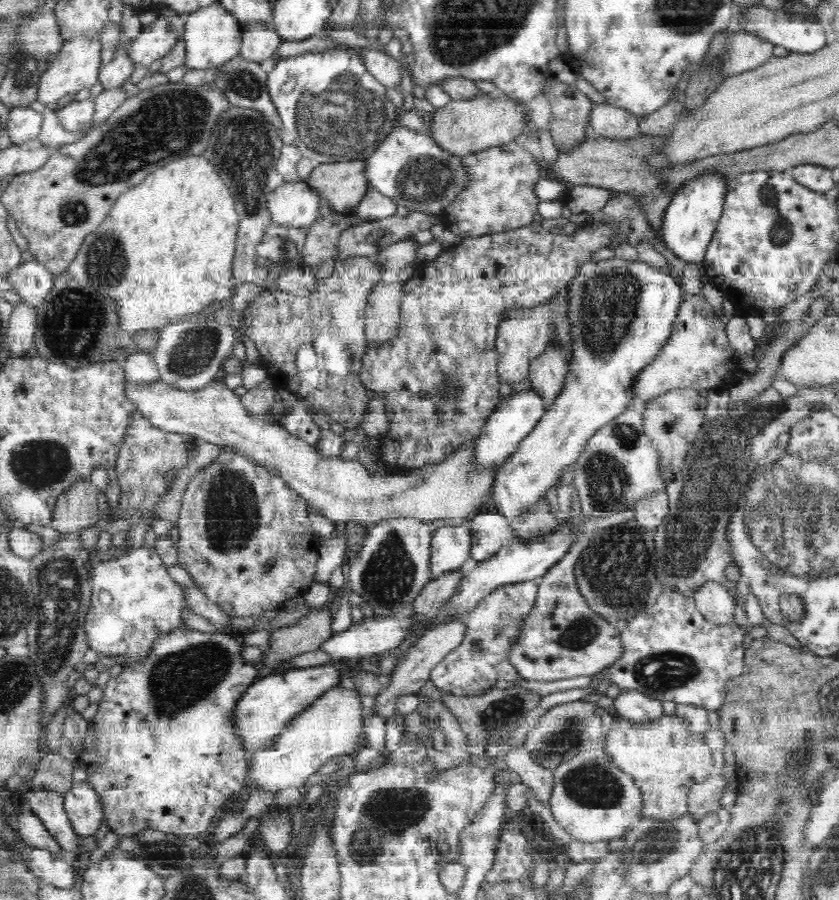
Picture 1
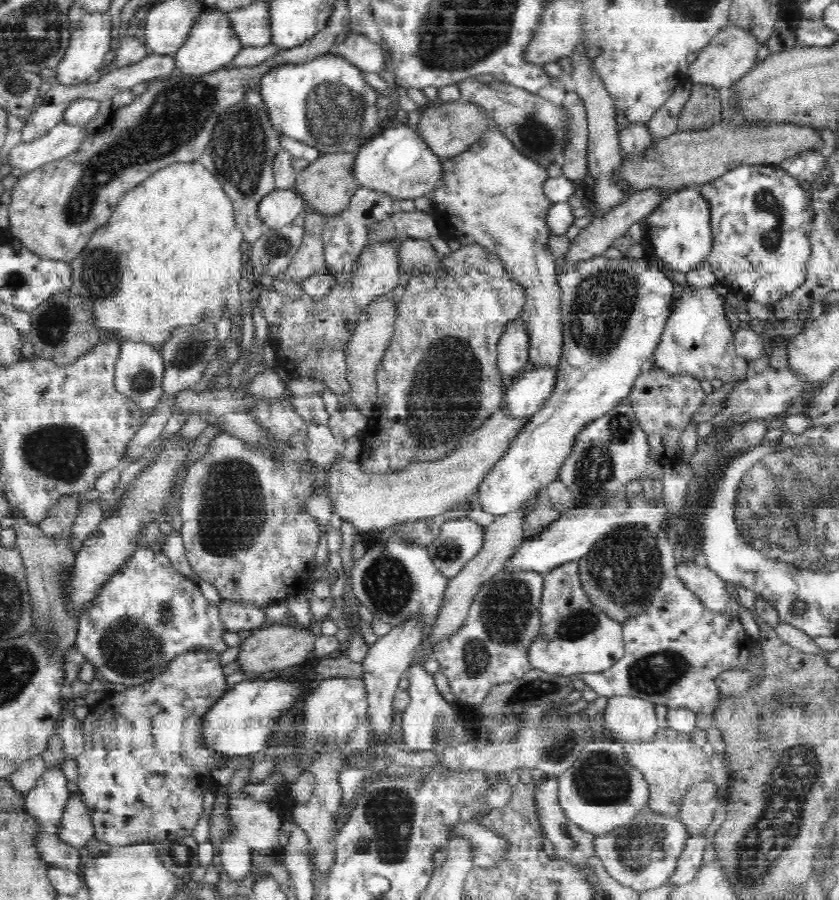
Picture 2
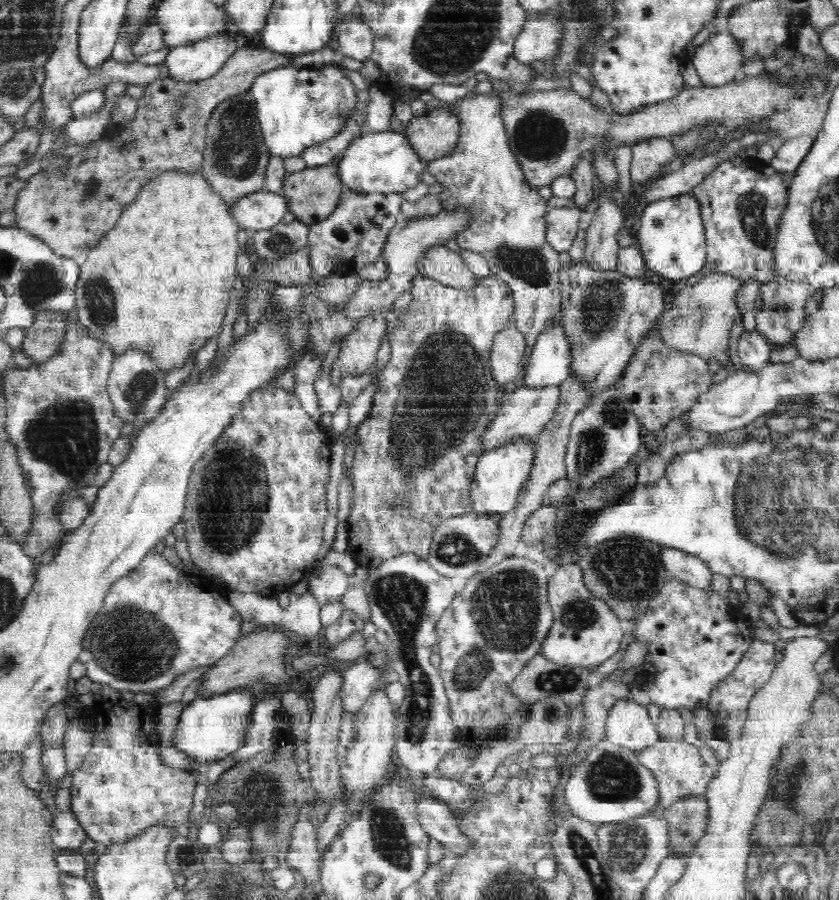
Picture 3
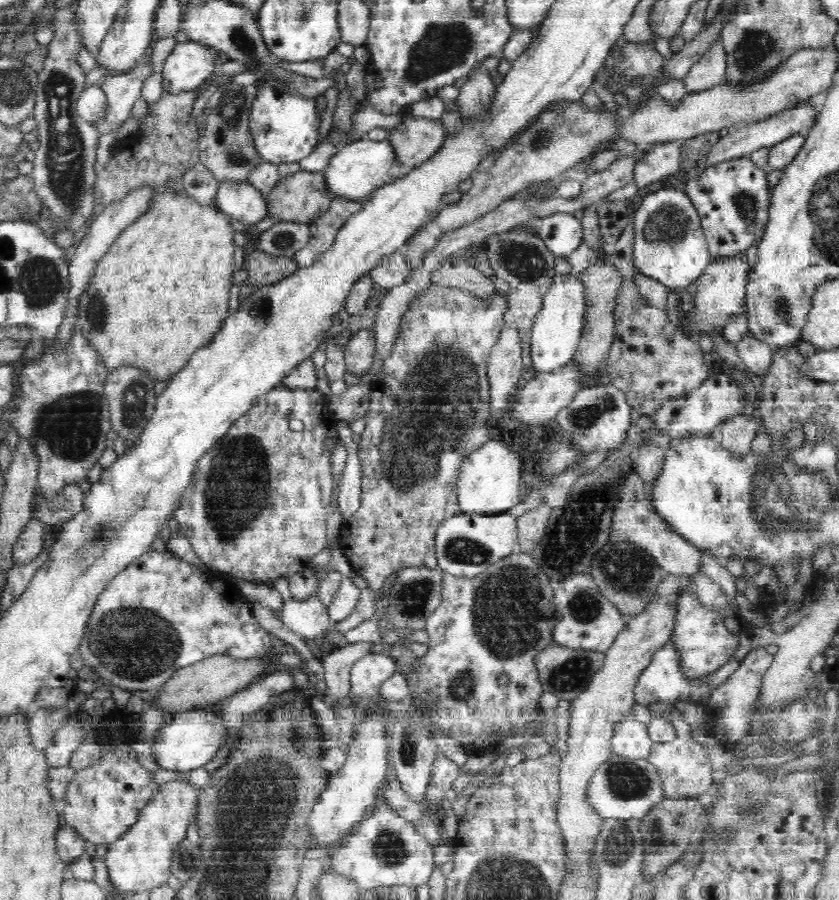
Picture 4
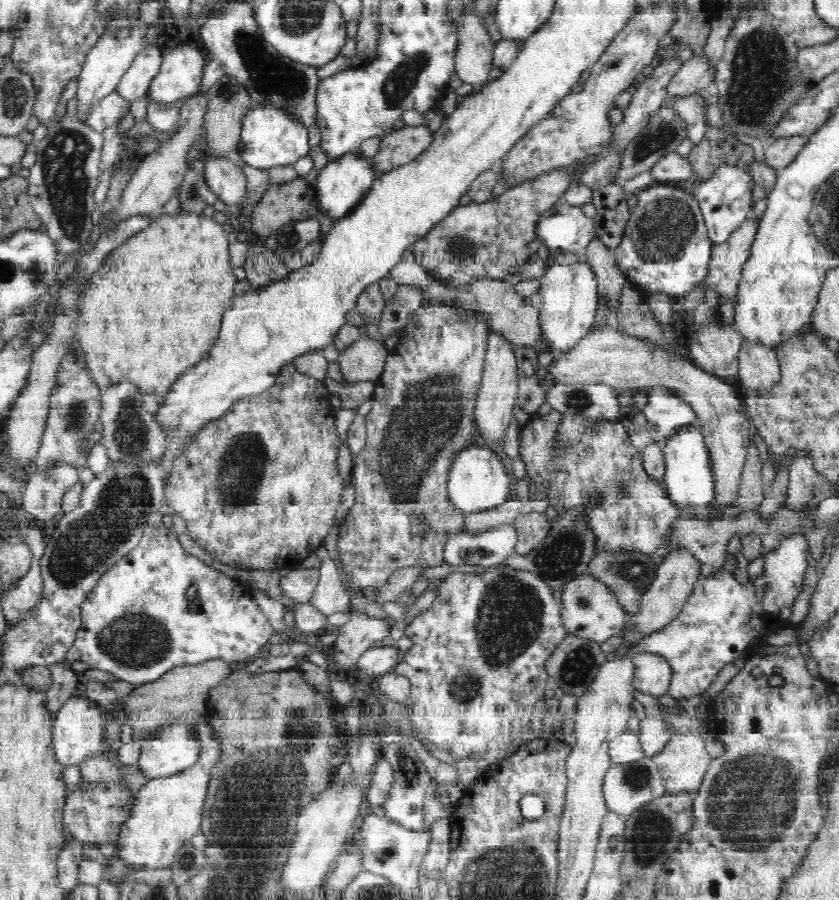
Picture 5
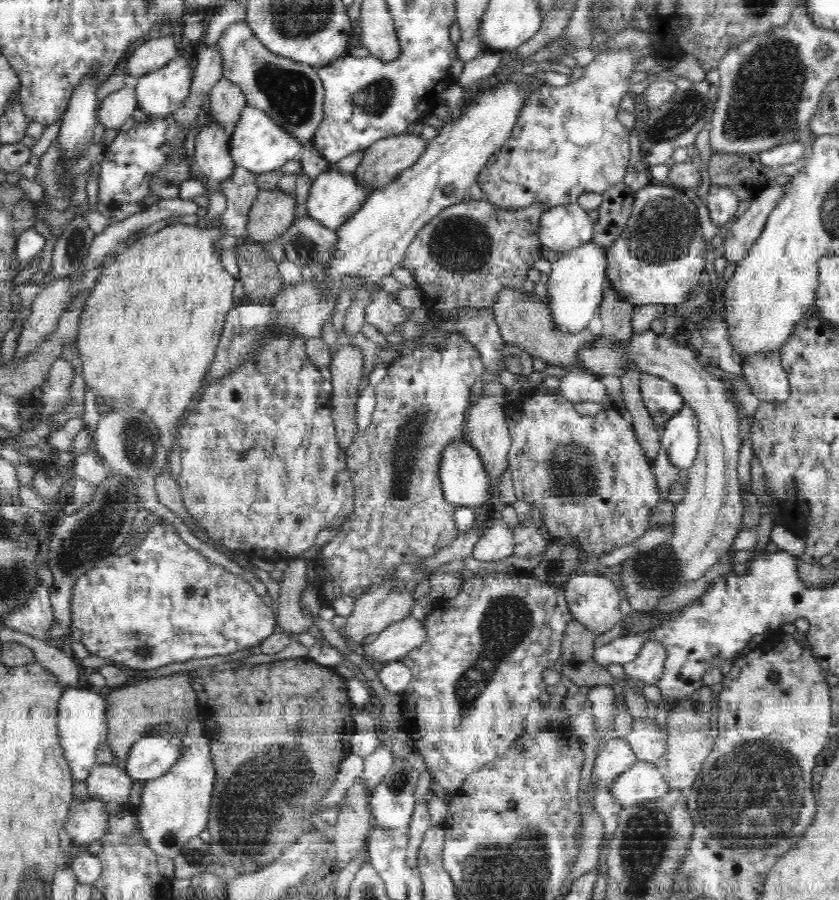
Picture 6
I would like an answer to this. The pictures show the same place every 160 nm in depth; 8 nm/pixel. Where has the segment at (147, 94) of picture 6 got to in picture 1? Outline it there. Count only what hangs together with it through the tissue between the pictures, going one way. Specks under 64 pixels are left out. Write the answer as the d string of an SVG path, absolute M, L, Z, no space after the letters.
M219 2L191 12L185 22L182 39L185 46L187 68L204 70L227 63L240 55L242 22L231 15Z

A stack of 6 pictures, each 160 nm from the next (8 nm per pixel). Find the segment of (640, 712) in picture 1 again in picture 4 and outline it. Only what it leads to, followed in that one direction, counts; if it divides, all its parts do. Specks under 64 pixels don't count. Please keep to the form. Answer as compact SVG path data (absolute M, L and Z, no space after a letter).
M634 713L628 715L626 719L622 719L616 723L615 731L611 736L611 745L613 753L628 759L647 759L652 752L652 745L655 742L648 736L646 725L634 718Z

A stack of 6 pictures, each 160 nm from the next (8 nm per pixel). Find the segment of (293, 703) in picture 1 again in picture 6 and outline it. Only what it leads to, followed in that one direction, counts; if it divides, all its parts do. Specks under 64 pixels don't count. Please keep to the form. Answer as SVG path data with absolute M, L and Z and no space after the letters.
M170 734L143 736L129 749L126 772L145 782L164 776L180 760L181 738Z

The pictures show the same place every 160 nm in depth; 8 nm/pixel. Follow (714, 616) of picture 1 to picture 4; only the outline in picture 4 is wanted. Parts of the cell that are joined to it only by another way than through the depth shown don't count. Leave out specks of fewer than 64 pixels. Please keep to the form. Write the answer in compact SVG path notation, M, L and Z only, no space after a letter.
M630 474L622 480L622 488L618 492L618 504L614 508L612 516L612 542L628 542L640 548L644 548L660 568L663 568L667 575L686 575L692 577L700 573L702 564L702 553L691 542L688 542L670 524L655 511L654 504L651 504L651 486L647 486L636 474Z

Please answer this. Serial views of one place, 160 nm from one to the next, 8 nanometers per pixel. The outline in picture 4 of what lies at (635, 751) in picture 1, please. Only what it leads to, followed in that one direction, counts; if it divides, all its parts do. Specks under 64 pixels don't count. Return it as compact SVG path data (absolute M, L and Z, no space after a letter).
M676 737L672 742L654 743L652 752L648 755L659 773L664 787L665 799L668 797L698 797L706 792L715 779L715 770L708 759L708 751L703 739L695 740L692 737L682 740Z

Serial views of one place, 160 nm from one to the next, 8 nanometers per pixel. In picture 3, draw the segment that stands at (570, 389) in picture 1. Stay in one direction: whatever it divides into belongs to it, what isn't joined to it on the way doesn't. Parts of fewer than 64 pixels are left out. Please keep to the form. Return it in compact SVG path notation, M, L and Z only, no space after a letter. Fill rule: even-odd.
M573 261L570 268L561 268L559 272L561 282L561 318L564 324L564 333L568 336L568 342L572 346L571 374L577 378L577 382L592 395L598 397L602 393L610 391L620 380L620 376L629 366L629 361L636 353L637 346L641 344L641 338L648 334L654 326L659 325L664 307L664 289L660 283L654 283L650 279L630 278L628 275L617 271L592 269L586 262ZM524 437L521 440L510 440L508 443L483 452L477 462L469 485L474 512L482 514L510 512L517 505L517 498L524 484L530 477L534 461L535 439Z

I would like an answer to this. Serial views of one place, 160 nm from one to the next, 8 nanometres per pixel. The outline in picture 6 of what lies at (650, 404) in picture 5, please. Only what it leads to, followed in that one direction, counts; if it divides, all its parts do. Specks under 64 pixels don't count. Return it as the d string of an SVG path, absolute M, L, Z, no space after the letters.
M640 374L641 396L654 424L663 429L664 424L682 408L684 401L676 387L659 376Z

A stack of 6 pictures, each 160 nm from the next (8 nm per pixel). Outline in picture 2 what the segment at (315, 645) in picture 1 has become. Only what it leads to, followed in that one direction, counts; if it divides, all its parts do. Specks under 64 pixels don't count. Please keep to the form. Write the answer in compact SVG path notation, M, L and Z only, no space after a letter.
M272 625L258 628L251 631L251 634L243 635L242 650L239 650L238 662L242 664L242 670L250 672L250 674L262 674L262 672L266 674L272 670L282 670L286 666L301 665L315 647L316 637L316 634L308 627Z

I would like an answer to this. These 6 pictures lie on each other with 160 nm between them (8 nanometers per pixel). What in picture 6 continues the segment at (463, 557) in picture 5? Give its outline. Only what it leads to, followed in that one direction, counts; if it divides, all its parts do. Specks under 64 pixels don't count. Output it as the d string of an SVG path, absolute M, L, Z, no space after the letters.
M496 517L476 542L471 552L471 562L480 566L485 561L497 561L514 555L513 531L502 518Z

